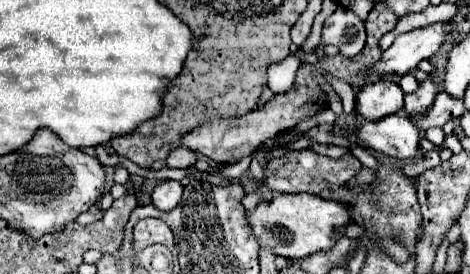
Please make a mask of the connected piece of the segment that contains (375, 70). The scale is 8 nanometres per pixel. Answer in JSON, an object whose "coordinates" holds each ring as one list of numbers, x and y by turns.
{"coordinates":[[438,22,426,28,416,28,412,32,400,34,394,40,394,44,388,50,384,50,382,60,376,66,372,66,370,74,380,76,384,72,396,74,412,72,422,60,432,58,448,40,448,34,452,32,450,24,452,22]]}

